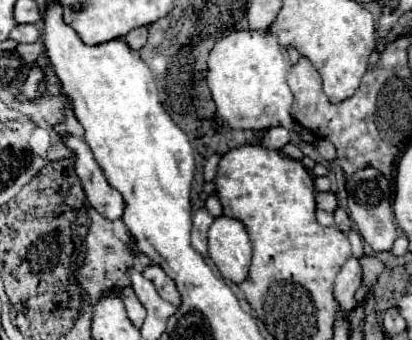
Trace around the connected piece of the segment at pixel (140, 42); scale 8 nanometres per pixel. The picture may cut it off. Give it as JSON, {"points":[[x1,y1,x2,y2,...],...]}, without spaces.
{"points":[[138,27,138,29,130,31,130,33,124,37,124,41,126,41,126,45,128,45,130,49,138,51,138,49,142,49,142,47,146,45,146,37,148,37,148,29,146,29,146,27]]}

